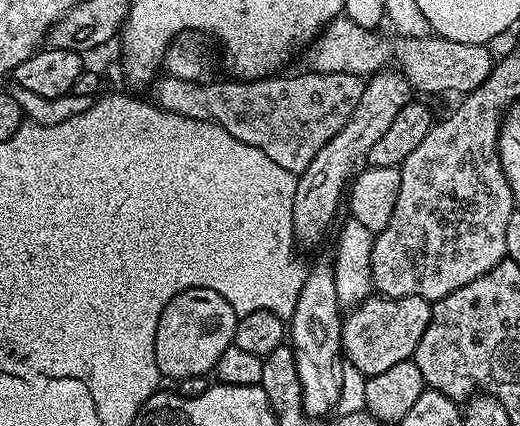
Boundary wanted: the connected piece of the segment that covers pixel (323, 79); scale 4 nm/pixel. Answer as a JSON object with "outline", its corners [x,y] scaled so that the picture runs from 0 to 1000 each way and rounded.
{"outline":[[[594,164],[592,176],[546,174],[531,171],[513,185],[444,190],[446,195],[385,195],[387,190],[308,181],[290,207],[290,230],[313,261],[338,261],[350,275],[396,284],[435,303],[442,322],[458,322],[458,331],[504,350],[504,359],[517,364],[527,387],[542,387],[542,397],[575,406],[588,397],[588,387],[596,387],[596,378],[604,378],[612,350],[619,350],[619,340],[627,340],[627,331],[635,331],[635,322],[642,322],[658,293],[665,293],[673,265],[681,265],[681,246],[688,246],[688,228],[696,228],[702,188],[673,171],[619,171],[604,164]]]}

